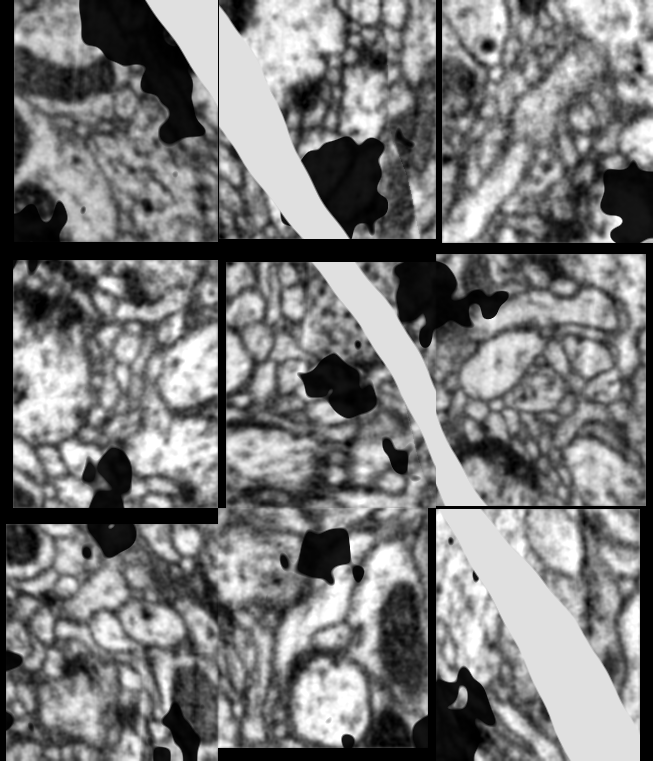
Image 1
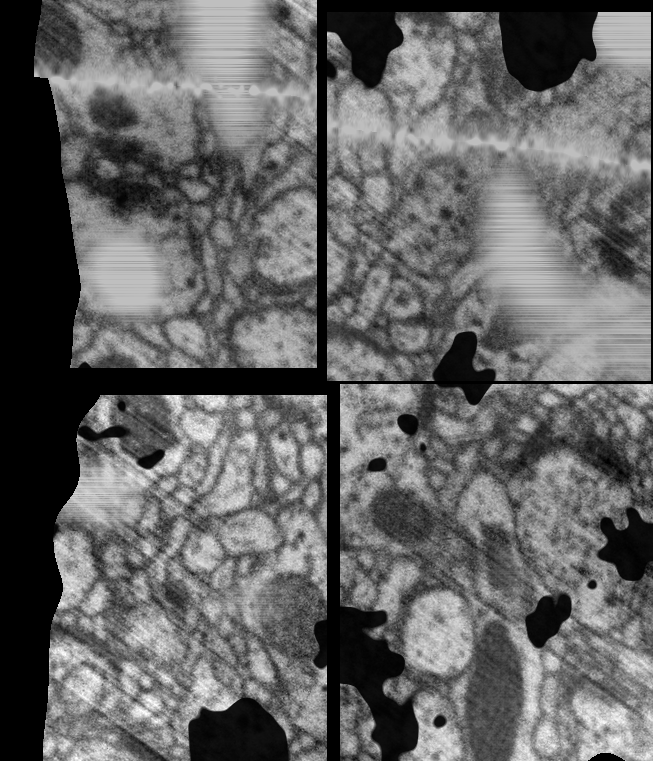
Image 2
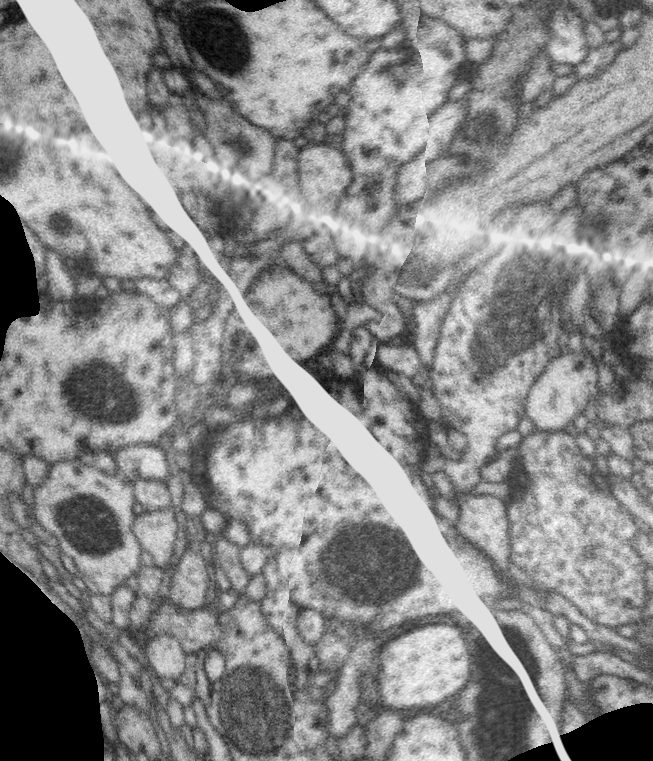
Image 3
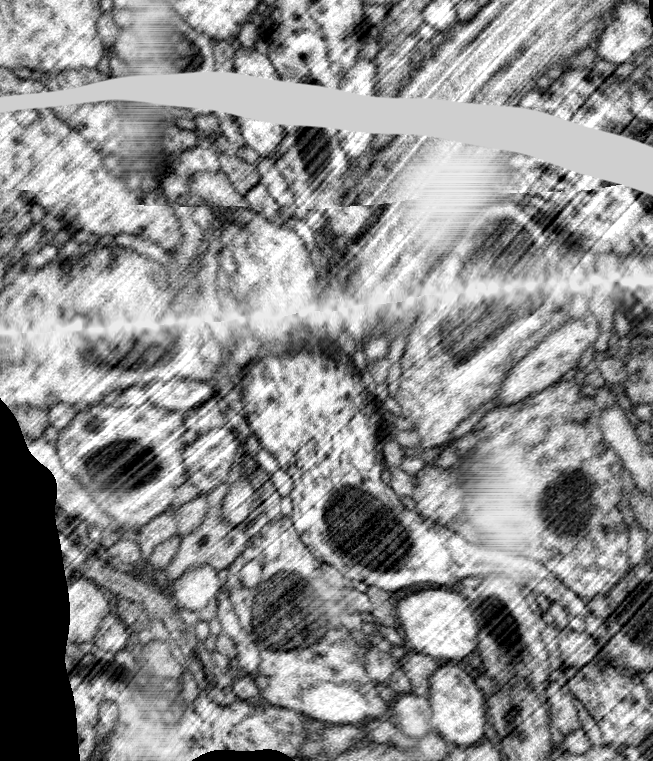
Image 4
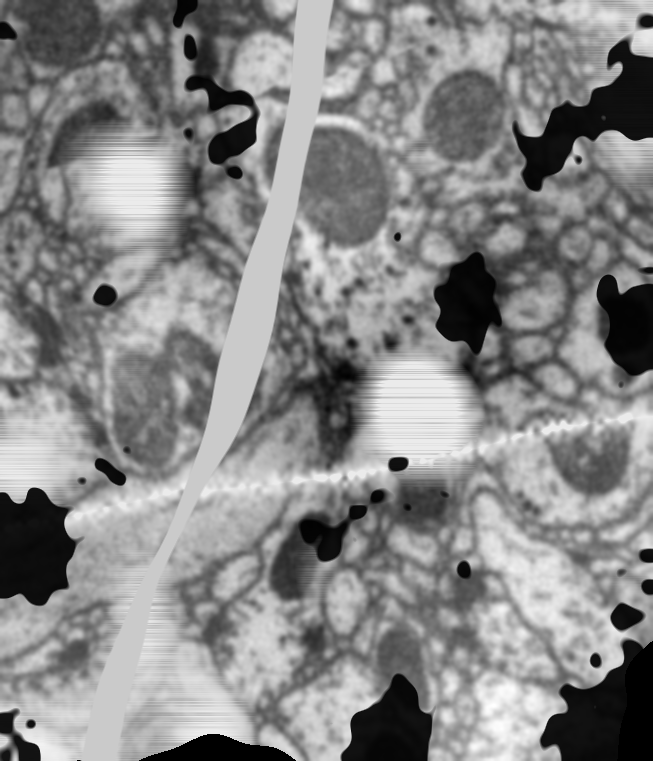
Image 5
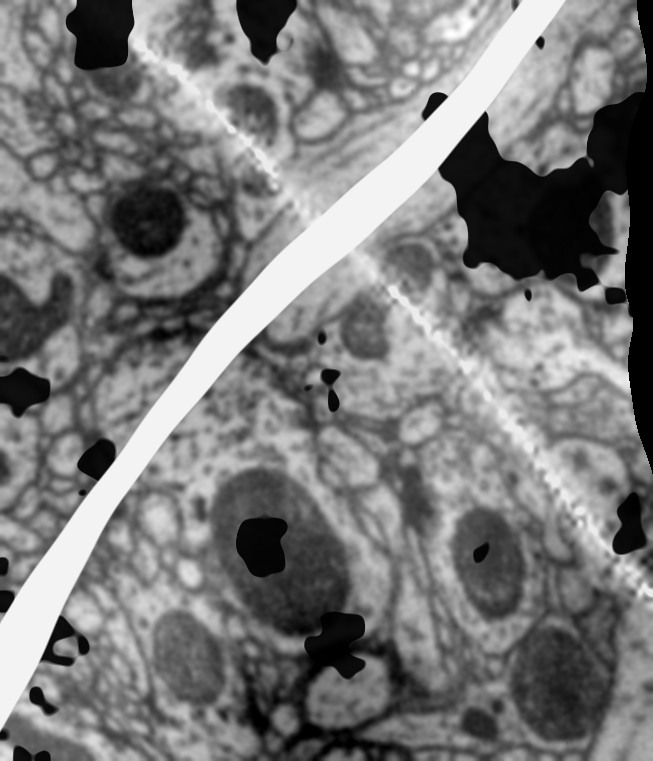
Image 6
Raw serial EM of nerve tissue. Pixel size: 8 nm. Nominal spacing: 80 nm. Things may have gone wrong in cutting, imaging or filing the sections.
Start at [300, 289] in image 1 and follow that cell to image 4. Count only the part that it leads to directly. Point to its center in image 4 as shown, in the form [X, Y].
[276, 184]

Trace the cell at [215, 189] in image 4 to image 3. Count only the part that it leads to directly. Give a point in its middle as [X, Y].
[293, 253]

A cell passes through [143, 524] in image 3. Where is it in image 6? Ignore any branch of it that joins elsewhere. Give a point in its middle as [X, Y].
[65, 458]

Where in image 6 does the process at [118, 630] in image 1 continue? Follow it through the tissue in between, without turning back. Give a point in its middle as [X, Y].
[84, 614]

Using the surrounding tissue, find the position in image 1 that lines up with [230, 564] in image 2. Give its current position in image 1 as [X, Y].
[133, 647]

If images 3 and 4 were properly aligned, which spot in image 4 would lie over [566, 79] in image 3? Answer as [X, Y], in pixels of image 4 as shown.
[441, 39]

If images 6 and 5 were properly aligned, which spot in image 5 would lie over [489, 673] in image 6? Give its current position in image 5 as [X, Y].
[129, 51]

